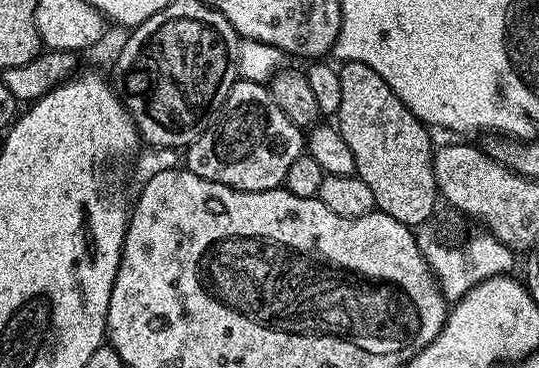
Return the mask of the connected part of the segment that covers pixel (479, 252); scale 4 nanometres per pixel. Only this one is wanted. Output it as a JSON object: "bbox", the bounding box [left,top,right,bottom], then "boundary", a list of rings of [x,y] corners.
{"bbox":[416,225,515,304],"boundary":[[[425,225],[416,232],[417,244],[430,271],[437,279],[437,287],[441,291],[441,296],[450,304],[461,300],[468,291],[475,289],[475,285],[496,275],[508,275],[514,270],[512,267],[515,252],[492,235],[480,233],[481,235],[467,240],[466,243],[448,243],[447,240],[440,239],[431,228],[432,226]]]}

